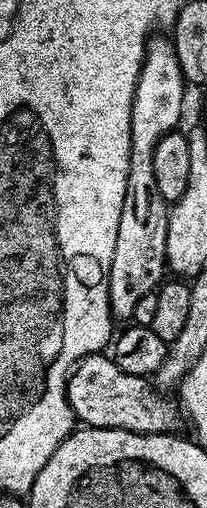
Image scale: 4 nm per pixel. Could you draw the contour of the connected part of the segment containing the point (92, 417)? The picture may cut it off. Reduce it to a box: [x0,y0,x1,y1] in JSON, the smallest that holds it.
[66,352,180,434]

